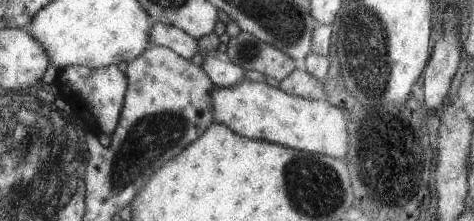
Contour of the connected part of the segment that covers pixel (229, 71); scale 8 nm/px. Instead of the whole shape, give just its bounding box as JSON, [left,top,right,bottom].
[200,50,245,88]

